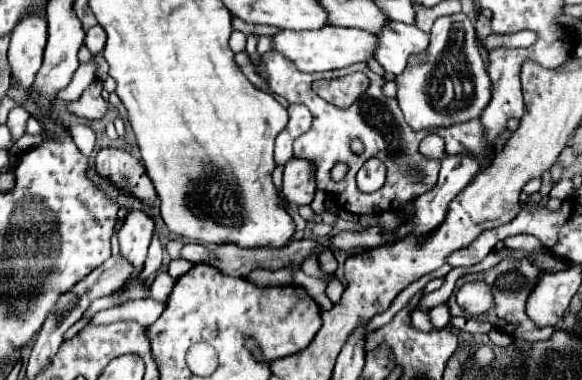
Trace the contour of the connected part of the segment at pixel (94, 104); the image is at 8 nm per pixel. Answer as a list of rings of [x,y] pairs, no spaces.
[[[97,79],[93,81],[85,91],[83,95],[79,97],[79,101],[75,103],[67,103],[67,111],[77,115],[77,117],[83,117],[83,119],[101,119],[107,111],[107,101],[101,97],[101,89],[103,89],[103,83]]]

